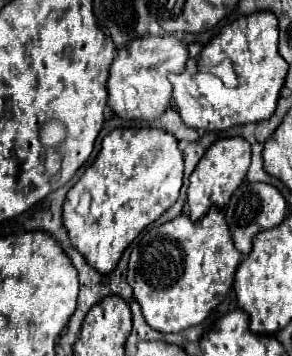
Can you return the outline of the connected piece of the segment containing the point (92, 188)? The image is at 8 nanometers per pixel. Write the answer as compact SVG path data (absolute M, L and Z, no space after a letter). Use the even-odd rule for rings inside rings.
M114 129L104 137L94 163L66 195L62 221L70 243L82 253L90 267L102 275L110 273L140 231L176 203L182 175L184 157L174 135L164 129ZM84 191L92 195L92 205L88 215L78 215L76 205Z

